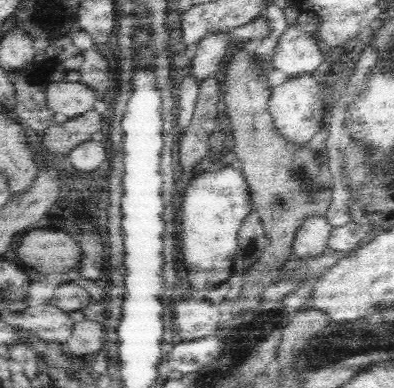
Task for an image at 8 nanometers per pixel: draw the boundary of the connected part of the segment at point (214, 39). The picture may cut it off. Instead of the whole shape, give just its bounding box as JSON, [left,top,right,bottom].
[190,31,231,83]

